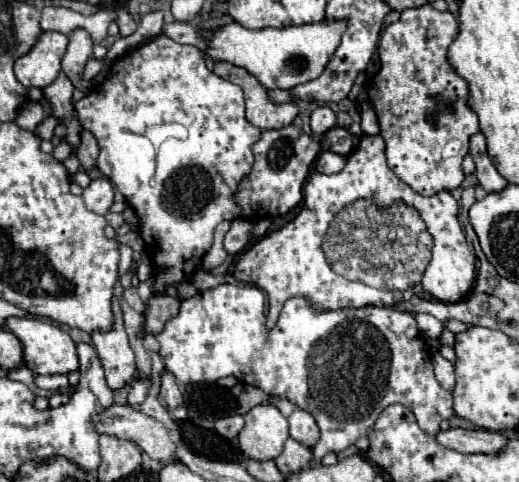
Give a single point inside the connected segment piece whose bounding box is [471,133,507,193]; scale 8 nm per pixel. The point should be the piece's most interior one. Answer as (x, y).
(490, 179)

